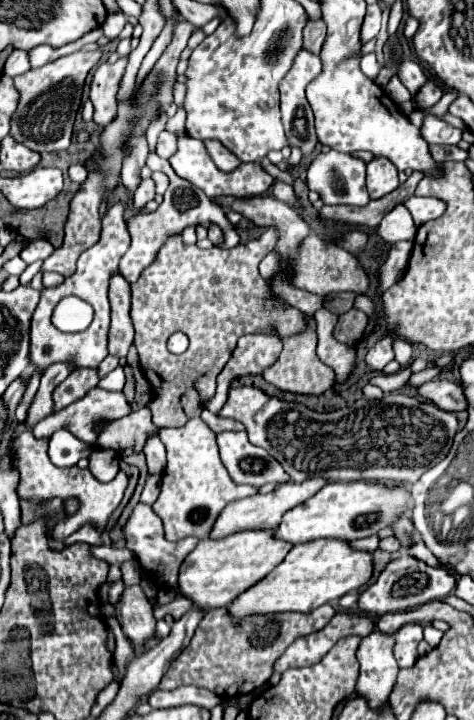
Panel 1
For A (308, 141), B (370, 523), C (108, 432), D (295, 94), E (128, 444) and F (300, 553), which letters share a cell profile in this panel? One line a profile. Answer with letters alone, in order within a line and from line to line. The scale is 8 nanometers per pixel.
A D
B
C E
F

